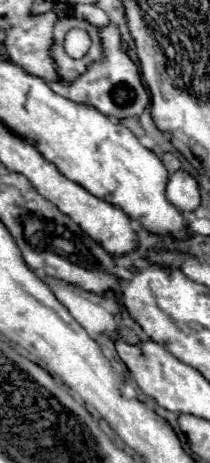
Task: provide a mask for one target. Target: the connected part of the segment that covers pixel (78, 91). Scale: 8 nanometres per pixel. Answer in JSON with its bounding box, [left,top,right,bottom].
[50,25,150,121]

